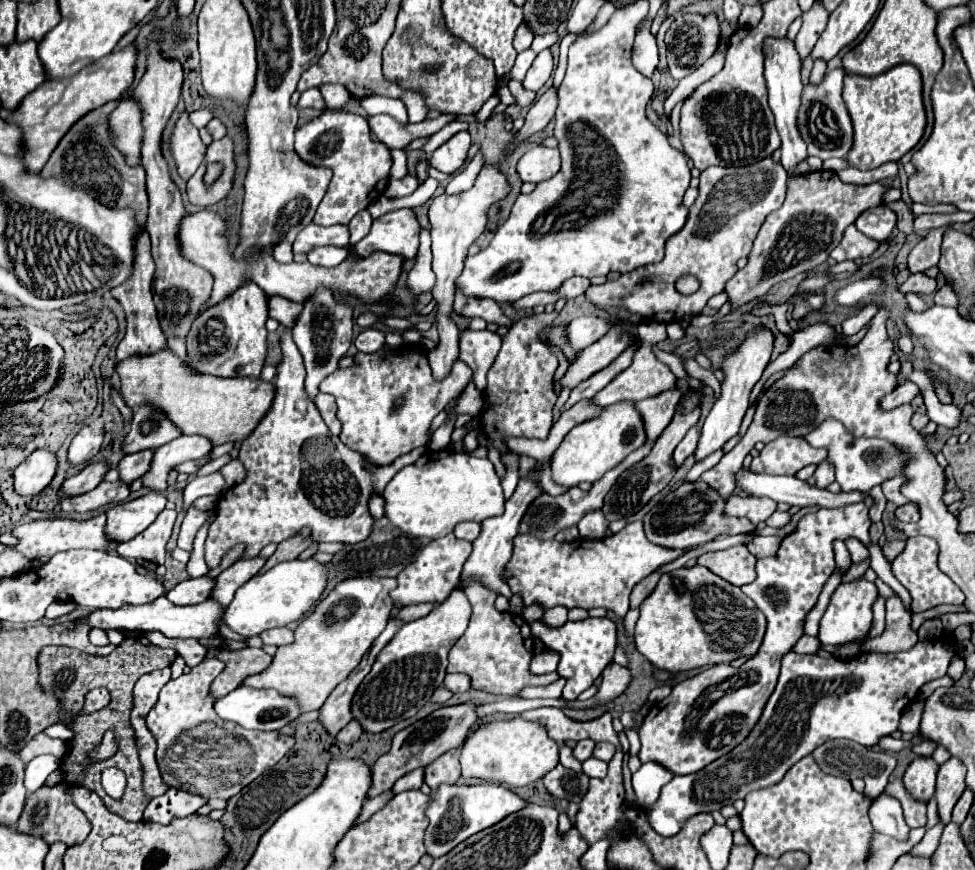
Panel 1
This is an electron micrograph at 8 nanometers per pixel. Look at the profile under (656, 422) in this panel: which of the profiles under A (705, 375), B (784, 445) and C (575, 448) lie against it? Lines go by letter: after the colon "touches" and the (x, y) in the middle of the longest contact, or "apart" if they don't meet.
A: apart
B: apart
C: touches (642, 421)

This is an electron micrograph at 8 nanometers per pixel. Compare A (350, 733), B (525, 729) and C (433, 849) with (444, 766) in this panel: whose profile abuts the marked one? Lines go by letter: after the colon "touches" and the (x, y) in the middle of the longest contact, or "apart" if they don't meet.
A: apart
B: touches (460, 765)
C: touches (448, 784)

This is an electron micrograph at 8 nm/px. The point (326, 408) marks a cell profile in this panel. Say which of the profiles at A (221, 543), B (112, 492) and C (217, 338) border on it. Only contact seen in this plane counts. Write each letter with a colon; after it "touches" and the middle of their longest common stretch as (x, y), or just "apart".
A: touches (323, 419)
B: apart
C: apart

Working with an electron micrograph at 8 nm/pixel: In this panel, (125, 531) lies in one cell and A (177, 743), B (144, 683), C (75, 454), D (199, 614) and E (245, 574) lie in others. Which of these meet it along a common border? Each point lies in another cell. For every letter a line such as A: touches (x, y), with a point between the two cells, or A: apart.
A: apart
B: apart
C: apart
D: apart
E: apart

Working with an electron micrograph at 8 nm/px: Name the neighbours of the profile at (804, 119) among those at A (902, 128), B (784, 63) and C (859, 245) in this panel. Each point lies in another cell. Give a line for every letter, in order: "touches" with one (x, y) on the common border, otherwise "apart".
A: touches (849, 116)
B: touches (797, 126)
C: apart

